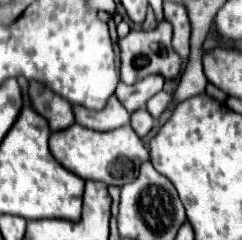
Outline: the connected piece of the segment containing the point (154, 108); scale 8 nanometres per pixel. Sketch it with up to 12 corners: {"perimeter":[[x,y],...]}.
{"perimeter":[[155,94],[153,100],[145,104],[153,118],[169,106],[171,96]]}

